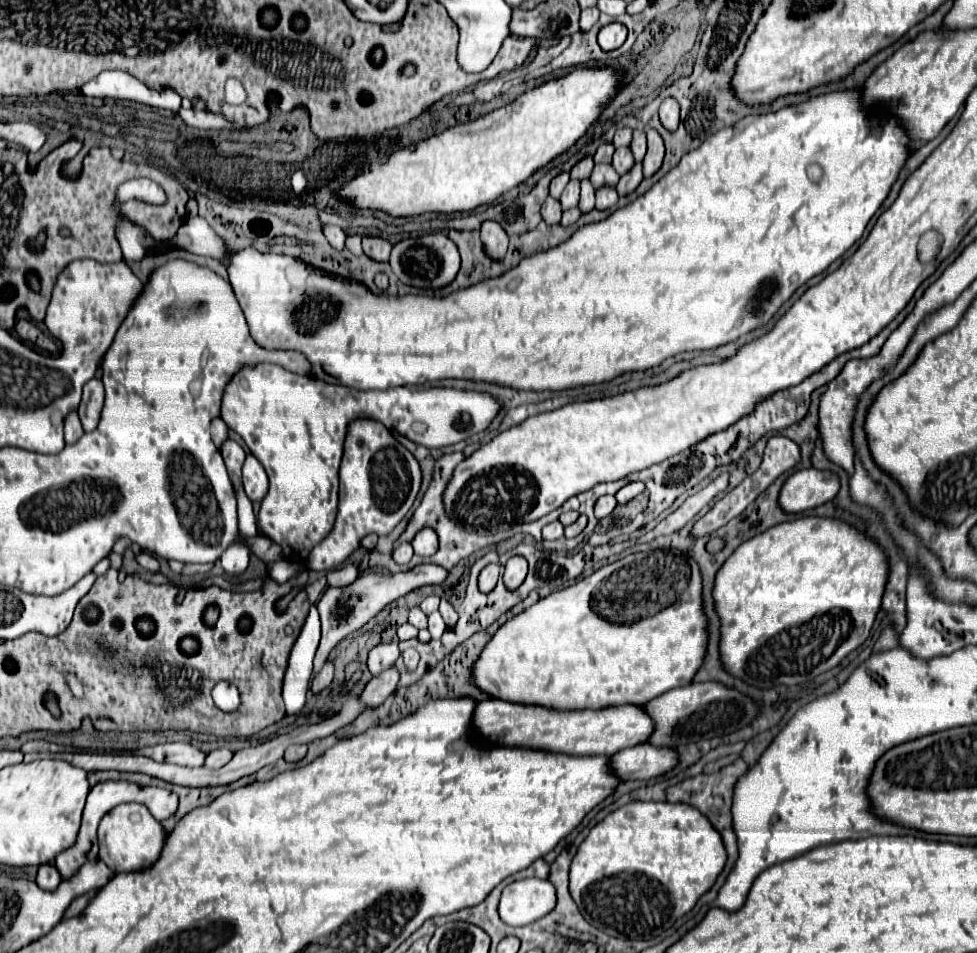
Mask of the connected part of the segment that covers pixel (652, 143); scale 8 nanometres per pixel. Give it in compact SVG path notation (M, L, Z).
M645 127L645 131L647 131L647 155L643 159L643 173L645 177L651 177L663 163L665 145L657 131L653 131L651 127Z

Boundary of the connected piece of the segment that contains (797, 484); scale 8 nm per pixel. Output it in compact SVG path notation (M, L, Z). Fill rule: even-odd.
M801 469L787 477L781 487L781 497L777 499L783 511L801 513L815 509L831 501L839 491L839 477L829 471L819 469Z

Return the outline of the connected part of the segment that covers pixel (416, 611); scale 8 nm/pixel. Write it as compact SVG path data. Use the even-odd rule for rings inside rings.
M419 605L411 607L411 611L409 611L409 623L415 625L417 629L425 629L427 627L427 615L419 609Z

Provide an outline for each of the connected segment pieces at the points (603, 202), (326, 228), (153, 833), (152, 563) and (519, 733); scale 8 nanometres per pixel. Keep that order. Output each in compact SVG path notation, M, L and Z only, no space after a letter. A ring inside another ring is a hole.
M601 187L599 191L597 191L597 209L599 211L603 211L603 209L609 209L609 207L613 207L617 203L617 191L615 191L615 187Z
M323 223L323 235L327 237L327 241L329 241L335 249L343 249L343 247L345 247L345 231L343 231L339 225Z
M123 803L113 807L109 813L103 815L97 839L99 839L99 859L105 861L115 873L121 871L135 871L153 865L159 859L165 841L165 829L161 823L147 811L141 803Z
M143 551L139 557L137 557L137 561L141 563L141 567L143 569L149 569L149 571L159 571L159 559L153 555L153 553L147 553L147 551Z
M485 699L475 707L471 723L477 729L477 733L489 743L497 743L503 747L541 749L565 755L609 757L615 751L645 743L645 739L653 733L653 721L637 705L607 707L599 711L555 711L533 705L517 705L501 699Z

